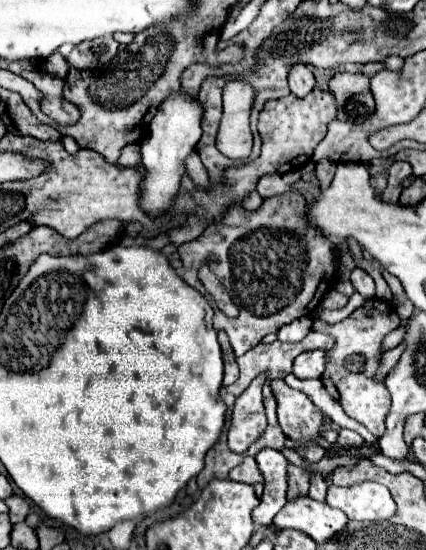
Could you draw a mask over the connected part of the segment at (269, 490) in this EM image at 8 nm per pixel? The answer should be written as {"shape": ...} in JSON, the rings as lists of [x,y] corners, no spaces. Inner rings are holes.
{"shape":[[[264,448],[256,456],[258,468],[264,476],[264,496],[260,498],[260,506],[254,510],[252,518],[256,528],[272,522],[274,514],[286,504],[288,490],[288,460],[282,452]]]}

